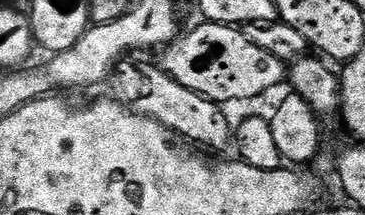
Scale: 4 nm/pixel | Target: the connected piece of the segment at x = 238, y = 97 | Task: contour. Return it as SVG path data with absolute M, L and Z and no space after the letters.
M201 21L194 31L173 40L164 48L160 66L179 85L222 105L257 99L273 91L287 79L287 64L279 57L259 49L240 26Z

